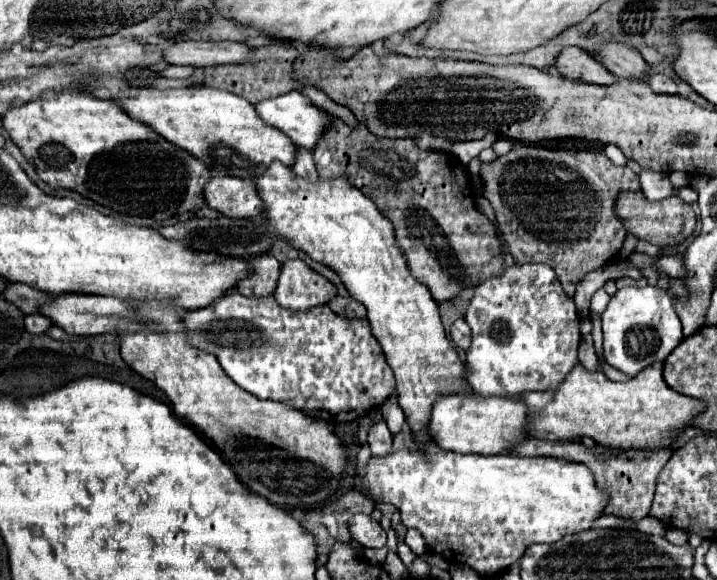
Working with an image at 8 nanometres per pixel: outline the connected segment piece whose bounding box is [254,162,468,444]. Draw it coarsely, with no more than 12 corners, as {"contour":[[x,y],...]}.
{"contour":[[272,162],[272,232],[366,306],[426,444],[432,400],[468,392],[438,304],[392,222],[344,176]]}

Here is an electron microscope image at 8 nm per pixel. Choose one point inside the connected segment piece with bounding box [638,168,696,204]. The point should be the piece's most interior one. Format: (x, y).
(656, 186)

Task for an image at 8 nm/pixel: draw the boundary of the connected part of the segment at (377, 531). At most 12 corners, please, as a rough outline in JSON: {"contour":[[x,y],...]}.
{"contour":[[354,514],[348,530],[362,548],[382,548],[386,532],[368,514]]}

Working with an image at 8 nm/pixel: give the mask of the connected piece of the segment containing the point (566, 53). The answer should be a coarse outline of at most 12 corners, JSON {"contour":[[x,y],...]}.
{"contour":[[566,46],[554,58],[564,78],[592,84],[616,80],[592,54]]}

